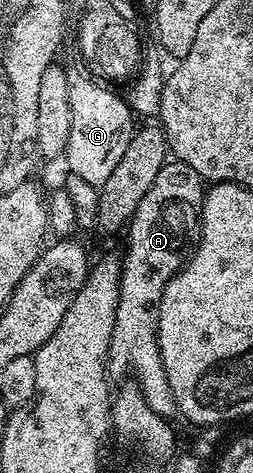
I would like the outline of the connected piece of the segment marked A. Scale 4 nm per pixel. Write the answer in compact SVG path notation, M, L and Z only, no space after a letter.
M181 162L181 170L189 178L177 178L177 182L165 178L161 190L151 189L143 196L127 223L129 247L123 253L119 308L115 312L115 332L107 367L114 379L130 374L151 410L166 420L172 419L172 414L176 415L179 409L157 343L157 306L167 284L181 271L201 236L201 205L207 189L195 168Z

